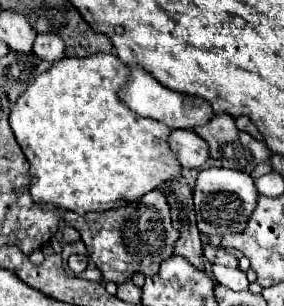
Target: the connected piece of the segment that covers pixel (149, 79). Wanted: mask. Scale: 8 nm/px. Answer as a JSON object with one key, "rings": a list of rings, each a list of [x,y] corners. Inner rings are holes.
{"rings":[[[128,66],[130,68],[130,78],[128,82],[120,88],[118,98],[120,102],[124,102],[132,112],[136,112],[138,116],[144,118],[152,118],[158,122],[164,122],[168,128],[196,128],[196,126],[204,126],[210,118],[212,118],[212,106],[198,96],[188,96],[188,94],[180,94],[174,92],[166,86],[162,86],[150,72],[146,72],[144,68],[138,66]]]}

